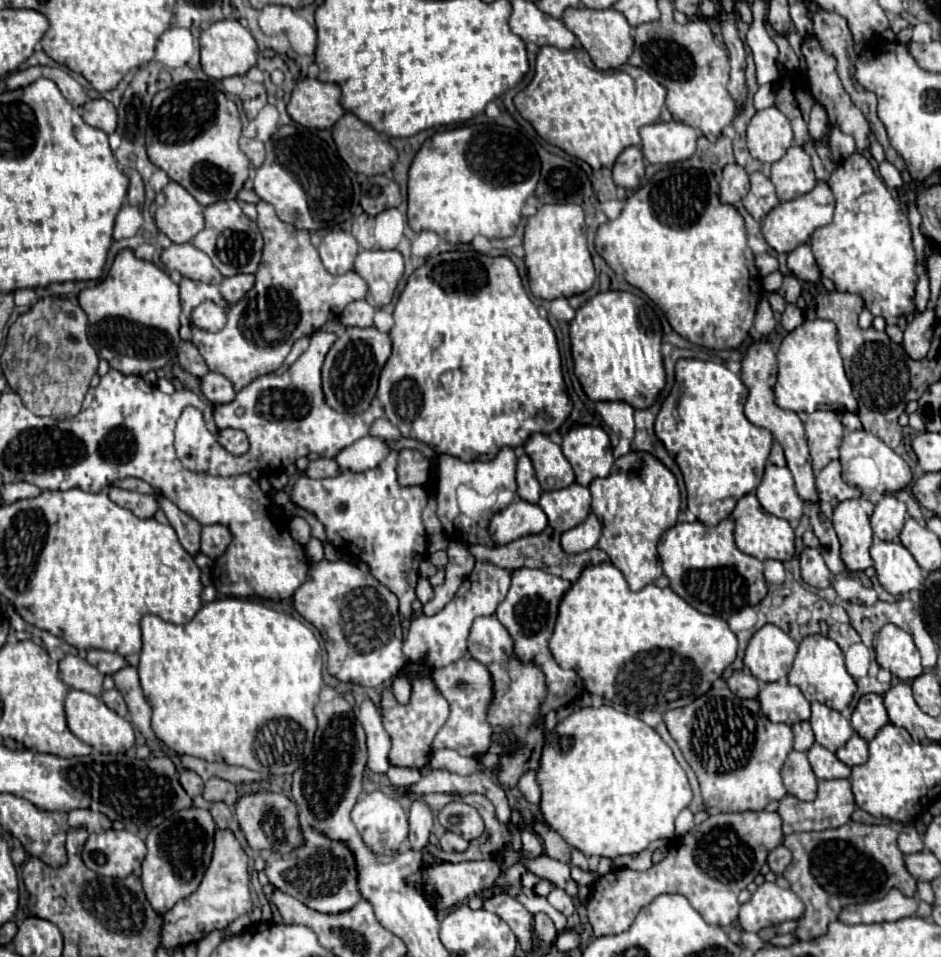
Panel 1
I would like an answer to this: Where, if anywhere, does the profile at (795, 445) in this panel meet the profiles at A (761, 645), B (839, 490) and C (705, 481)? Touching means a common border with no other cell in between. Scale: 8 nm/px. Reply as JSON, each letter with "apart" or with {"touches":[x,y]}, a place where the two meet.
{"A":"apart","B":{"touches":[816,488]},"C":{"touches":[745,413]}}

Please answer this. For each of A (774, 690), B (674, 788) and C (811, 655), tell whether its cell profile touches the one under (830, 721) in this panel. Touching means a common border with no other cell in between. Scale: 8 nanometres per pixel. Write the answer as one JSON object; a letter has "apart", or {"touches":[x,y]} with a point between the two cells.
{"A":{"touches":[810,711]},"B":"apart","C":{"touches":[827,706]}}

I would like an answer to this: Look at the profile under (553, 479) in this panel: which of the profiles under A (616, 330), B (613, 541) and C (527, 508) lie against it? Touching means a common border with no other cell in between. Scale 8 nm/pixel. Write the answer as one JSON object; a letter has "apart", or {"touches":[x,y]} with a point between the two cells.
{"A":"apart","B":"apart","C":"apart"}

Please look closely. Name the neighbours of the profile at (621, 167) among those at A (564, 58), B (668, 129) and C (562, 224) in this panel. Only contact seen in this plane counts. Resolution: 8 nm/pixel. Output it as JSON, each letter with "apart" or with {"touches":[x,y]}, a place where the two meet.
{"A":{"touches":[623,150]},"B":{"touches":[642,155]},"C":"apart"}

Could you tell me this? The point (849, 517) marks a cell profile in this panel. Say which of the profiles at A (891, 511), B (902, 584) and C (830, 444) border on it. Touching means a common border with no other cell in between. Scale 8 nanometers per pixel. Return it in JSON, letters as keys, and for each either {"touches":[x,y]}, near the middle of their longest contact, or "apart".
{"A":{"touches":[870,520]},"B":{"touches":[869,552]},"C":"apart"}

